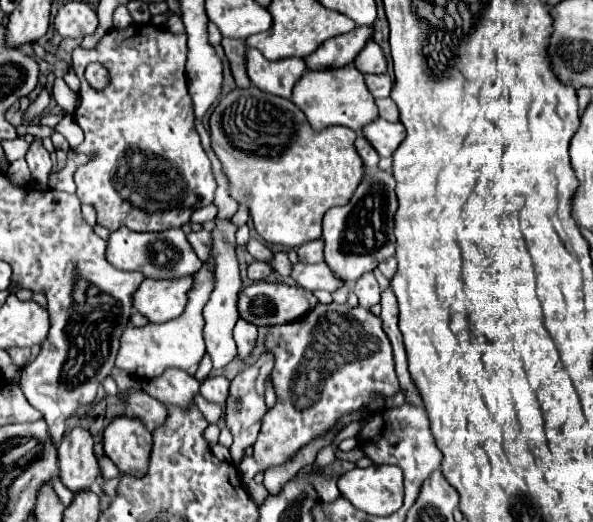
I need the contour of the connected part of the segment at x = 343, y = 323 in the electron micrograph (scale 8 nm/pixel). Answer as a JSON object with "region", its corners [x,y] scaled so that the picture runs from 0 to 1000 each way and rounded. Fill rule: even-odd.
{"region":[[[533,584],[503,615],[455,626],[445,669],[462,680],[459,734],[469,768],[442,807],[425,875],[411,875],[401,895],[411,925],[432,906],[489,883],[513,852],[563,826],[580,795],[610,787],[631,764],[658,764],[675,749],[644,615],[607,584]]]}

